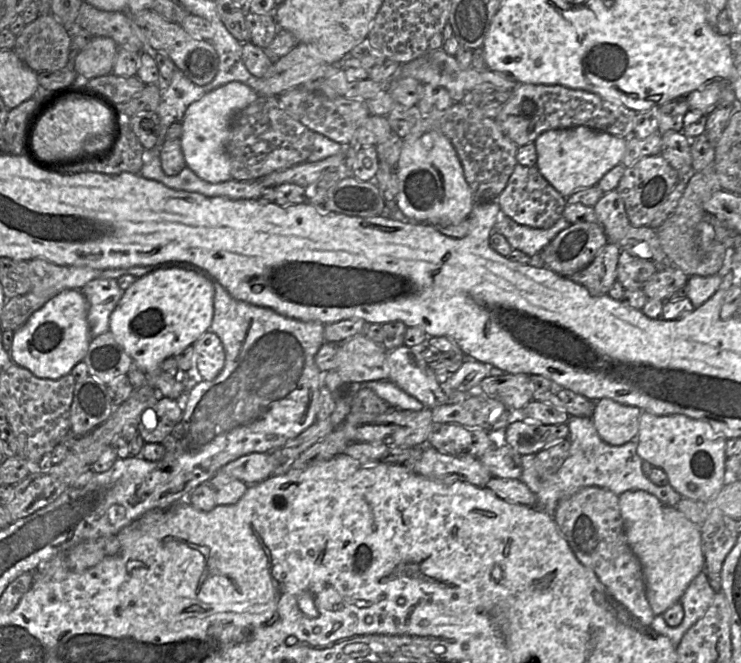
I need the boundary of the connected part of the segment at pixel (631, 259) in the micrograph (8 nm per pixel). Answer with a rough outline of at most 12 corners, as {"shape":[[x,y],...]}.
{"shape":[[620,248],[617,280],[641,289],[656,272],[653,262]]}

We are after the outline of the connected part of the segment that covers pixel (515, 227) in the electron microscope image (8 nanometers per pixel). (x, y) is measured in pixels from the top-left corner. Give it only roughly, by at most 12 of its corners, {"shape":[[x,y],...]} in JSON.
{"shape":[[501,214],[492,233],[533,256],[571,223],[533,228]]}

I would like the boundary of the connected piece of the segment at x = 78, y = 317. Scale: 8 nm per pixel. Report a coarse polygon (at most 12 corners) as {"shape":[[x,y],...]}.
{"shape":[[65,290],[14,331],[12,362],[59,379],[92,340],[81,290]]}

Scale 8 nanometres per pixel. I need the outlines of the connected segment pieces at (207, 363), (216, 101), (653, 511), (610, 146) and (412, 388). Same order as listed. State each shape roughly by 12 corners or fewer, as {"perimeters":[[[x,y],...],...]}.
{"perimeters":[[[205,332],[193,344],[197,368],[211,381],[225,365],[220,338]],[[237,81],[193,102],[179,138],[186,167],[232,179],[234,116],[259,94]],[[647,491],[618,504],[662,615],[705,570],[700,526]],[[586,126],[534,141],[536,167],[565,198],[620,164],[627,139]],[[404,344],[387,354],[389,380],[425,408],[449,404],[421,353]]]}

